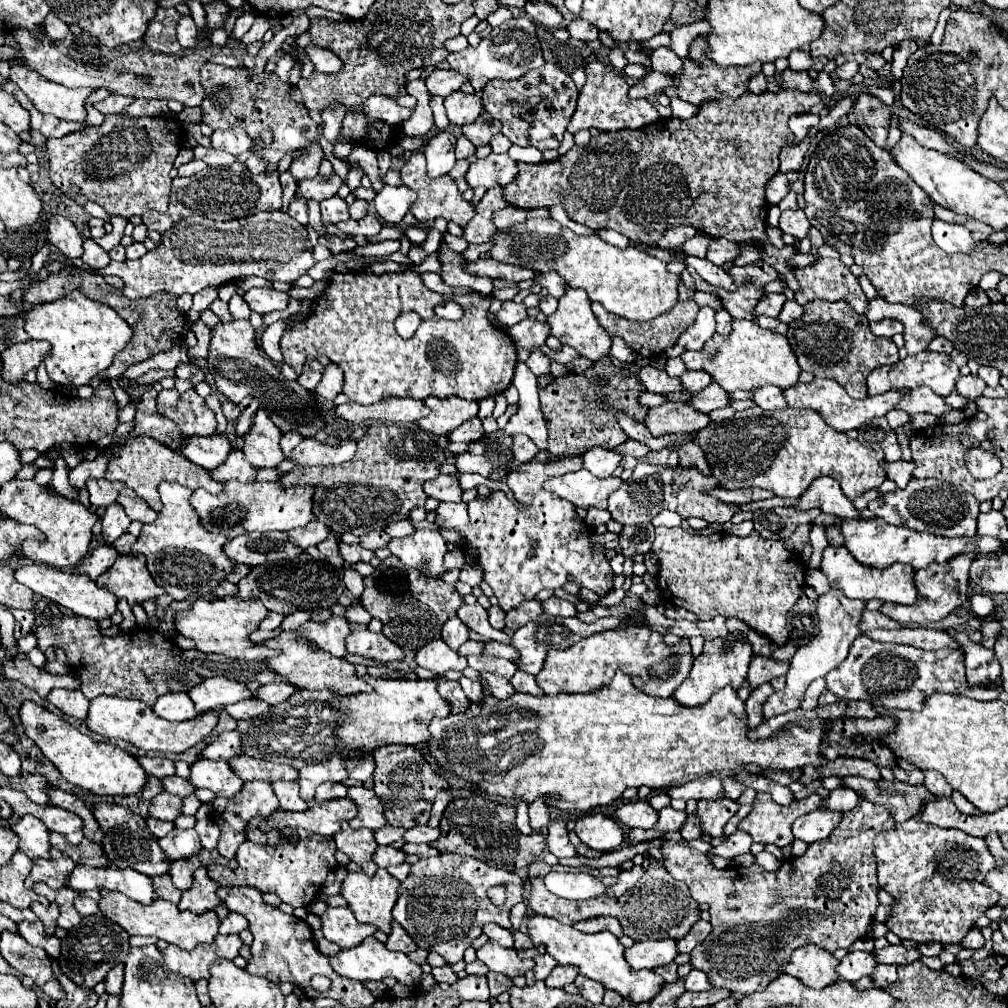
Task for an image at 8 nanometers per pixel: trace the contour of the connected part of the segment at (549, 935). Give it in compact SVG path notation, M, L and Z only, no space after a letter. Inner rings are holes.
M530 915L526 921L528 935L534 945L544 945L546 951L562 965L576 965L580 969L580 975L590 977L594 981L600 981L606 985L606 989L618 991L622 997L630 997L636 1003L648 1003L660 989L662 989L662 977L650 969L634 971L624 959L624 947L620 945L618 937L612 933L600 931L600 933L582 933L570 925L562 925L554 917L546 915Z

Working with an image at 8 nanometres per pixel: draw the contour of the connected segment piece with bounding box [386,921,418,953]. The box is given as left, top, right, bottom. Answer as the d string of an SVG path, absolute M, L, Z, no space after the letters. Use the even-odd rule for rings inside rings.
M392 921L392 931L388 933L388 941L386 941L386 947L392 949L392 951L402 951L402 953L410 953L410 951L416 951L418 945L410 939L410 935L400 927L400 923Z

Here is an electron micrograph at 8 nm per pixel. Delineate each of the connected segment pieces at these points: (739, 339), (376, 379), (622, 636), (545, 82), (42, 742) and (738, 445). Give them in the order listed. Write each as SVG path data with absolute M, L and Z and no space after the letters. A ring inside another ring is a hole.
M734 319L732 323L734 327L730 335L714 335L710 341L706 341L704 349L684 351L680 355L688 371L706 371L724 391L750 391L762 385L776 385L780 389L788 389L798 383L800 369L786 337L778 337L776 333L762 329L756 321Z
M410 269L400 273L384 273L384 275L374 275L368 271L332 273L332 279L326 285L324 293L316 301L312 301L312 313L308 315L308 319L290 331L284 331L280 339L280 349L284 361L298 375L302 375L302 369L310 359L318 355L328 357L330 363L338 365L344 371L342 393L358 405L372 405L386 397L412 397L412 399L462 397L468 401L480 401L484 397L502 393L510 385L514 375L514 365L518 361L514 341L506 331L496 329L488 321L486 317L488 309L490 309L490 297L484 297L480 293L474 295L434 293L422 283L420 275ZM446 299L456 301L464 309L460 321L448 321L434 313L434 307L438 303L444 303ZM406 311L414 311L422 319L418 331L408 341L404 341L394 329L396 317Z
M628 627L592 633L564 651L550 651L544 659L542 671L536 675L536 683L546 695L558 693L586 693L606 685L616 671L632 677L632 685L650 697L670 697L672 691L686 679L690 665L694 663L688 639L676 645L666 645L662 635L650 627Z
M546 63L516 81L488 81L482 89L482 105L494 119L502 121L502 133L514 145L532 145L540 151L558 149L576 109L576 99L578 89L572 77L552 63Z
M22 701L20 709L20 723L24 727L24 733L38 745L38 749L44 753L44 757L54 763L54 767L62 773L62 777L82 787L94 795L106 797L106 795L134 795L142 791L146 783L146 773L136 757L128 755L124 749L120 749L114 743L108 741L94 741L92 737L80 733L76 727L72 727L66 719L54 715L52 711L40 707L34 701Z
M750 407L734 413L732 419L710 423L706 429L692 433L706 453L712 475L722 489L762 487L776 497L800 497L814 477L828 475L836 479L844 495L852 501L868 489L876 489L886 479L884 459L880 451L868 449L844 433L830 429L814 411L778 409L764 411Z

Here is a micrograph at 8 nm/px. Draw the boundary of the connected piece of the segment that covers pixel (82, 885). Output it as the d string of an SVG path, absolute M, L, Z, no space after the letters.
M76 865L68 875L66 885L74 891L120 891L130 899L150 905L156 899L150 877L134 869L114 869L114 867L88 867Z

